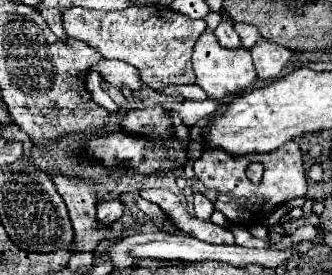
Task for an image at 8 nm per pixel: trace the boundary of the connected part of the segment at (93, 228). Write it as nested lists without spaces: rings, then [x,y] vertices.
[[[64,175],[52,179],[70,211],[70,221],[76,231],[76,251],[96,251],[106,229],[98,229],[96,193],[92,191],[92,185],[84,185],[82,181]]]

